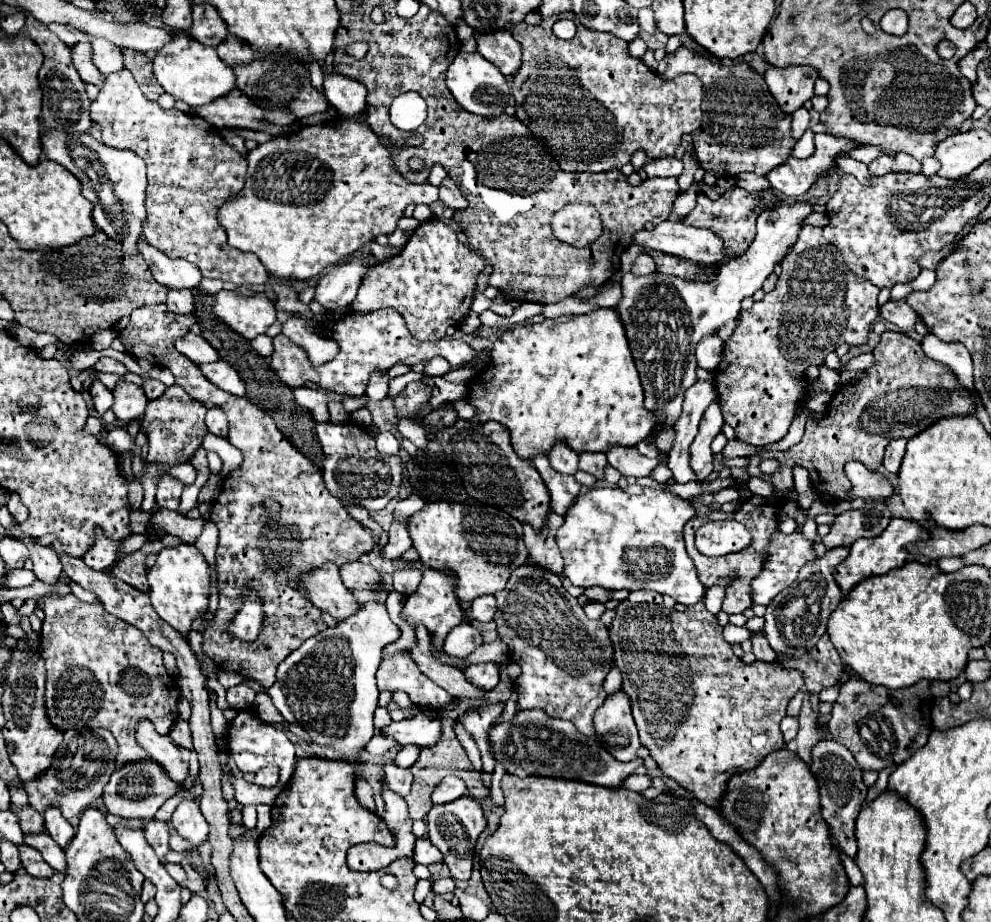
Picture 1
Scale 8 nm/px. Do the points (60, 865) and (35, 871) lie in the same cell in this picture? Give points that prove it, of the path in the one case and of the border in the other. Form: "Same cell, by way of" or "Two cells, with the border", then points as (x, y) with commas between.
Two cells, with the border (23, 844), (36, 848), (41, 853), (44, 861), (55, 872)

